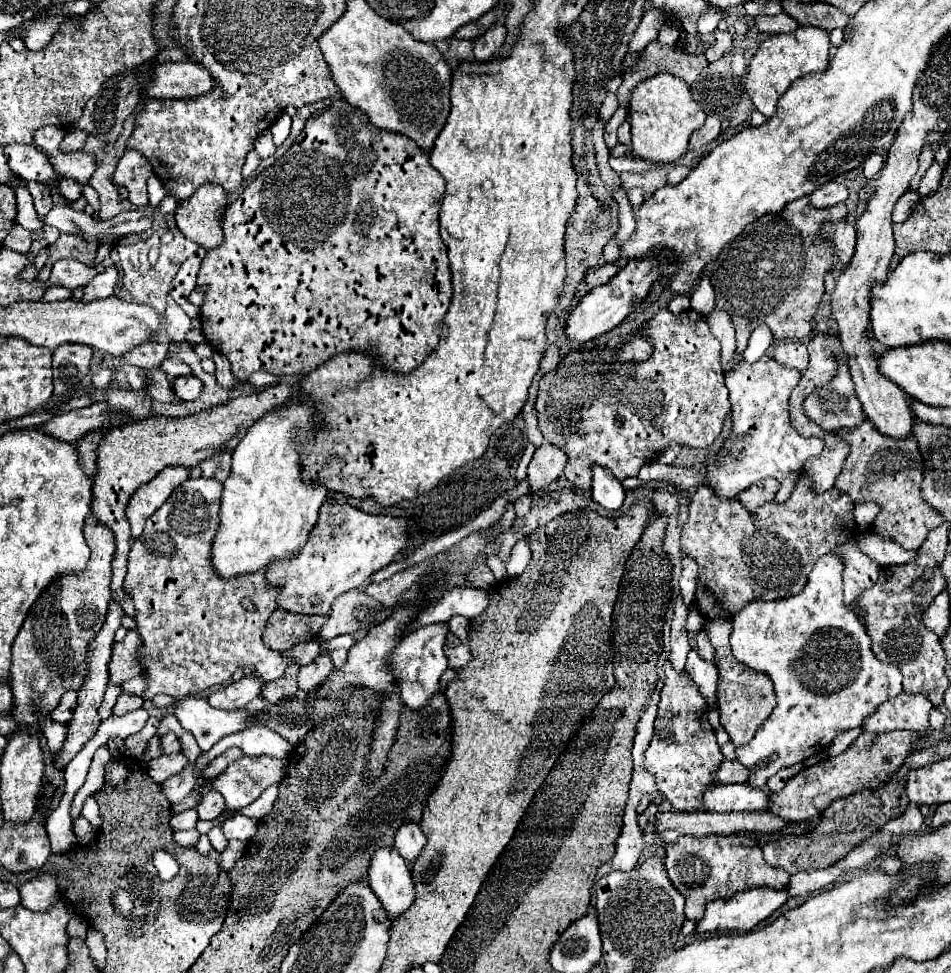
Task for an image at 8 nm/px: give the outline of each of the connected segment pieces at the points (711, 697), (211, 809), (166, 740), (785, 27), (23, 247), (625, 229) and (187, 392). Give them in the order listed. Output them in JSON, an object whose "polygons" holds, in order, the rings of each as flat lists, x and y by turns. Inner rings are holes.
{"polygons":[[[695,650,689,652,687,658,687,674,693,678,699,694,705,698,709,708,715,708,715,680,717,680,717,672,713,662,705,662,701,660]],[[209,792,209,794,201,800,201,804,197,806,199,820,215,820,217,816,221,816,223,810,225,810,223,798,221,798,217,792]],[[169,732,169,734,165,734,165,736,161,738,161,752,163,752,163,754,181,752,181,742,179,742,179,738,177,738,173,732]],[[781,12,777,16,759,16,753,20,753,24,759,28,759,32,767,32,767,34,787,34,799,28,799,22,795,22,789,14]],[[15,224,15,226,11,228,11,232,7,234,7,238,5,238,5,246,11,248,11,250,17,250,17,252,29,252,31,242,33,242,31,232,25,230,25,228,19,226,19,224]],[[617,186,613,190,613,198,617,200,619,204,619,230,617,230,617,246,621,248,625,244,625,240,635,232,635,218,633,218,633,212,631,212,631,204,625,196,625,190,621,186]],[[179,376,173,380,173,392,179,400,195,400,201,394,201,380,191,376]]]}

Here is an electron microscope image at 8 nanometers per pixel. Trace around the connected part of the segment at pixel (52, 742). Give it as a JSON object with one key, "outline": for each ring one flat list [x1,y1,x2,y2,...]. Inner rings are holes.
{"outline":[[41,716,39,720,41,720,41,724,43,724,43,734,45,734,45,738,47,738,49,752,59,750,59,744,63,744,63,736,67,736,67,726,55,724,55,720,45,718,45,716]]}

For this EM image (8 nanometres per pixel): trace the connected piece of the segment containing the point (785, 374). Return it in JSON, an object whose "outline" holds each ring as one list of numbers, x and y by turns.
{"outline":[[763,356,755,364,739,362,725,374,725,384,729,390,729,402,733,406,731,414,731,430,723,440,723,446,717,454,707,458,707,482,717,492,717,496,737,496,741,490,749,488,753,482,761,478,777,478,783,480,789,474,803,472,803,464,811,456,819,456,823,450,823,440,819,438,801,438,789,420,789,396,799,382,799,372,795,368,787,368,777,364,773,358]]}

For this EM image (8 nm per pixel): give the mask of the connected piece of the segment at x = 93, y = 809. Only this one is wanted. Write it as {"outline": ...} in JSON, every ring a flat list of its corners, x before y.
{"outline":[[101,790,87,797,81,811,81,814,84,816,84,818,86,818,89,821,89,823,93,826,95,831,98,831,101,827,99,806,96,801,96,796,100,794,100,792]]}

